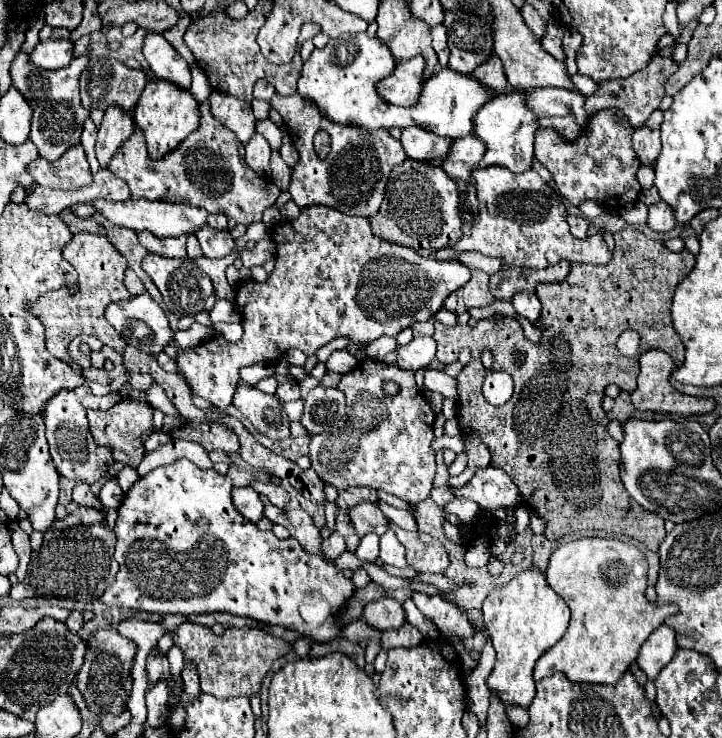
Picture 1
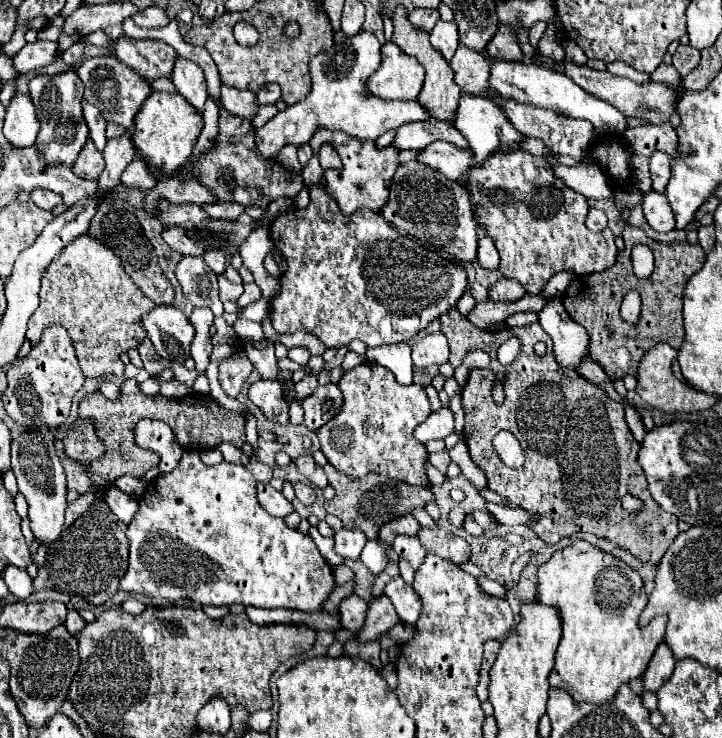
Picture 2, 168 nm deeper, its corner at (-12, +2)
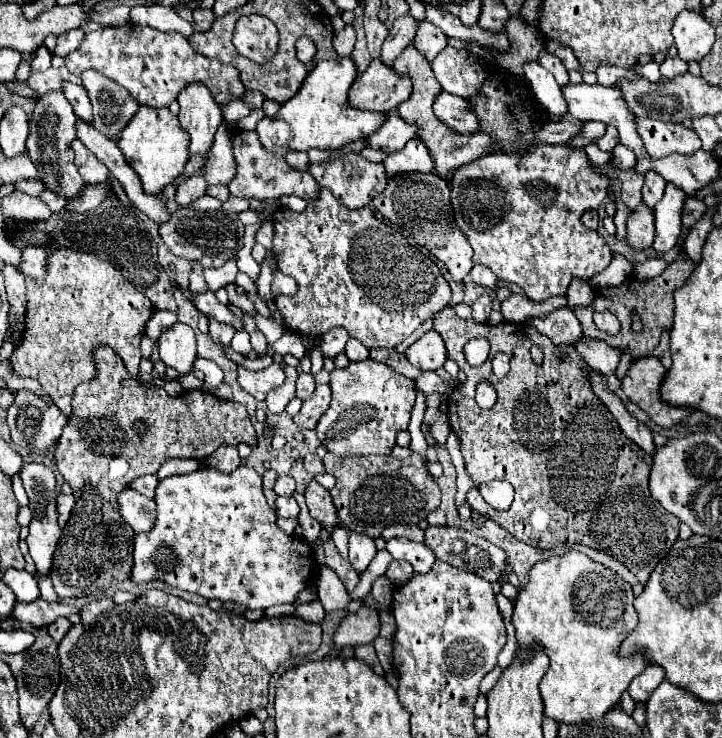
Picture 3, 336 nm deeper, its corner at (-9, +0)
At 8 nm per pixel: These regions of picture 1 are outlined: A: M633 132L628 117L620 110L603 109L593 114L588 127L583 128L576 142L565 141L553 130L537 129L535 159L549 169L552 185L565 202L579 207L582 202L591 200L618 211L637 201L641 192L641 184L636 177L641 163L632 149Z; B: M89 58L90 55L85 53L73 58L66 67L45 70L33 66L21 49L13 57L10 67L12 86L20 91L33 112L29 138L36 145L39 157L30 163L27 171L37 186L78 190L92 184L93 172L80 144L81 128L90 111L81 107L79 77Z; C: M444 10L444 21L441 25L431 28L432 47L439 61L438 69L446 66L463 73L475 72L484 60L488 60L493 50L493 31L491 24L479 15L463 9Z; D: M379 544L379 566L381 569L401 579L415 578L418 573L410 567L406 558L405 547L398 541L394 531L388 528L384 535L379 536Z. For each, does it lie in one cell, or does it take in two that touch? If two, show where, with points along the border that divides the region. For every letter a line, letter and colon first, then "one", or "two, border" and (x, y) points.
A: one
B: two, border (79, 144), (76, 143), (70, 146), (56, 160), (48, 160), (42, 156), (39, 157)
C: two, border (443, 24), (442, 26), (446, 30), (448, 50), (447, 65)
D: two, border (380, 563), (384, 562), (400, 568), (409, 565)

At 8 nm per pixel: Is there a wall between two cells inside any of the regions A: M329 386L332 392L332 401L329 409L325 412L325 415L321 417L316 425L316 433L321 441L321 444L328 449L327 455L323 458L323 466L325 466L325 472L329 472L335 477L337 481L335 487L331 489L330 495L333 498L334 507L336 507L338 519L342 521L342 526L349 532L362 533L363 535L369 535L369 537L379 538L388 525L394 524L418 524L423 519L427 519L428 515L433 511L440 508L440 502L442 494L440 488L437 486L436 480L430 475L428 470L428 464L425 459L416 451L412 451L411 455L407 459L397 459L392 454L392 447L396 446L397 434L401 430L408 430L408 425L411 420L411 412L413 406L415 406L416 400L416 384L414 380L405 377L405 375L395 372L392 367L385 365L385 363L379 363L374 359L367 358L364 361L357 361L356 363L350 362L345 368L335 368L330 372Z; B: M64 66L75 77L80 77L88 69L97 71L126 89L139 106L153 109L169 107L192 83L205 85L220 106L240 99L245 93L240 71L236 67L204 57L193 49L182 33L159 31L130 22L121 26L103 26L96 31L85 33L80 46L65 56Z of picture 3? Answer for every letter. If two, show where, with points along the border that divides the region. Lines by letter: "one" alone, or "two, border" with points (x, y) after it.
A: two, border (328, 452), (331, 451), (343, 457), (350, 454), (391, 454)
B: one

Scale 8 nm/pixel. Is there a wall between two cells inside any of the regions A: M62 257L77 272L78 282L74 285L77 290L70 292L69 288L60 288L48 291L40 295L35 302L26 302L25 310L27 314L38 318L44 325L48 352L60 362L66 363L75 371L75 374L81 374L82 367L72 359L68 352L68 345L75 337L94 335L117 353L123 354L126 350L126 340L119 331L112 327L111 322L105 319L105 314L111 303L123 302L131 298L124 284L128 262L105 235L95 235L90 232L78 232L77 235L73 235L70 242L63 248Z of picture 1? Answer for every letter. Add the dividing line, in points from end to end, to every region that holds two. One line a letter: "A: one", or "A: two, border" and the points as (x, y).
A: one

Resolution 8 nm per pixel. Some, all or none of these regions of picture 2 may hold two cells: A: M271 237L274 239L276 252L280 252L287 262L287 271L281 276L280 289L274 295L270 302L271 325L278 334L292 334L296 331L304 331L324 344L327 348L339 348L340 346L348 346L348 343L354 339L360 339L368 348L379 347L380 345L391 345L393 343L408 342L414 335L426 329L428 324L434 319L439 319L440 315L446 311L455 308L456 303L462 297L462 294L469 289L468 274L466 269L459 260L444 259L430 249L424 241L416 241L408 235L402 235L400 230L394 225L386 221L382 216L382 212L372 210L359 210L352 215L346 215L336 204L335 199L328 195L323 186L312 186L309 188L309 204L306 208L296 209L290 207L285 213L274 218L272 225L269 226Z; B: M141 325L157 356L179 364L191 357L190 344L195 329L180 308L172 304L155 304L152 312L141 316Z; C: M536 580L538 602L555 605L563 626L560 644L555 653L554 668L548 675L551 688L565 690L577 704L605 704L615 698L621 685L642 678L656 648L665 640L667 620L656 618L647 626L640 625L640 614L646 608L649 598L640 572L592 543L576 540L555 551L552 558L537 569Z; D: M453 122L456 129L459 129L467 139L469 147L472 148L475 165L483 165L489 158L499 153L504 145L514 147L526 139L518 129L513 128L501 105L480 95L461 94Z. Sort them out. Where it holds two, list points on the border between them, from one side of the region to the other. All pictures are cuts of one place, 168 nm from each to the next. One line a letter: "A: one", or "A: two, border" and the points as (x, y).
A: one
B: one
C: one
D: one

